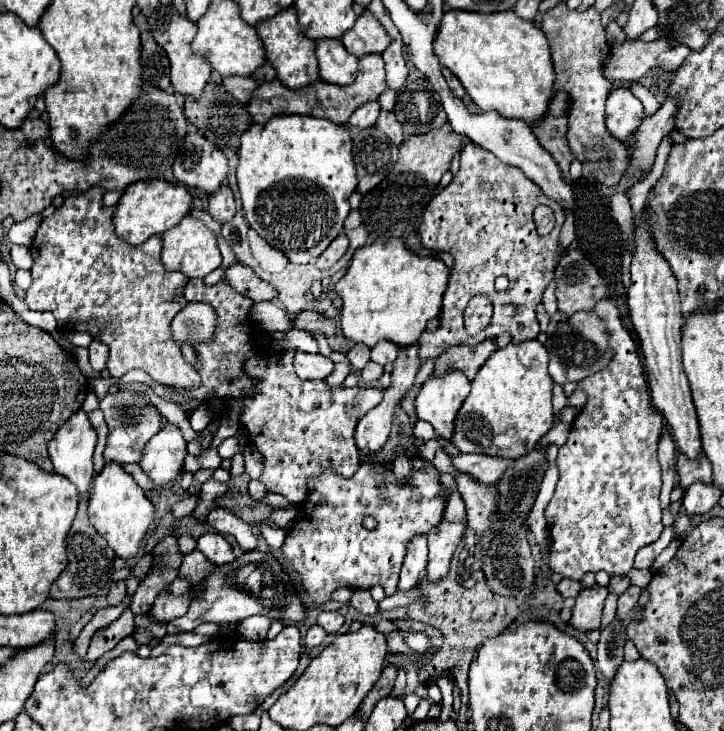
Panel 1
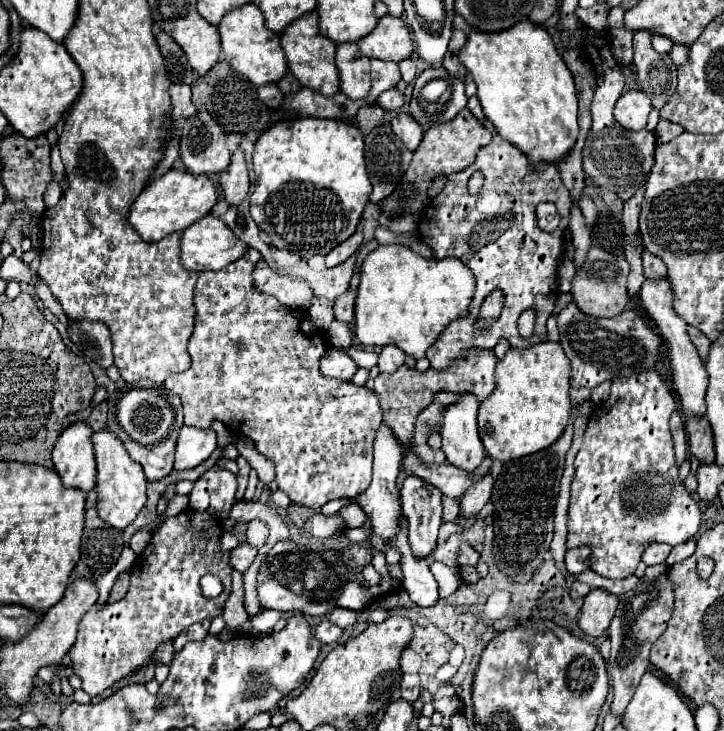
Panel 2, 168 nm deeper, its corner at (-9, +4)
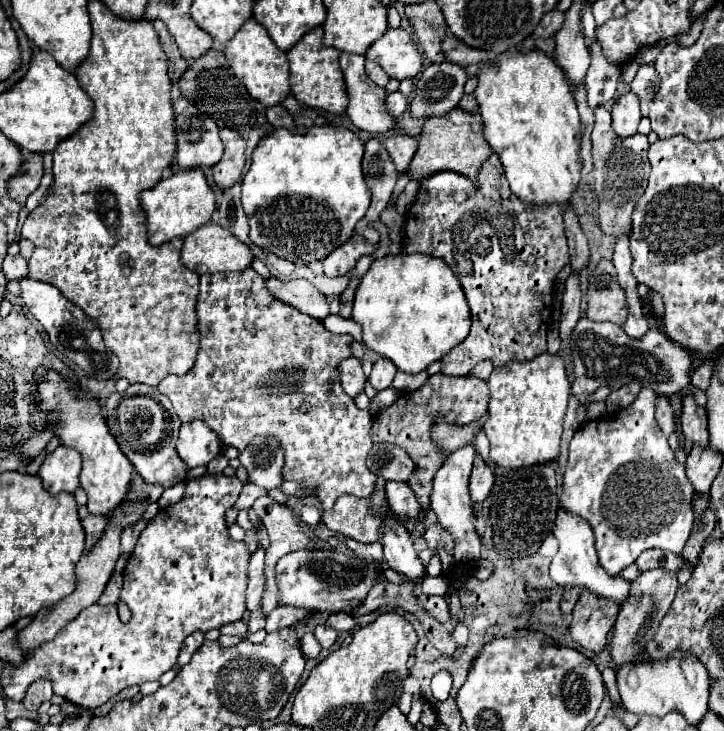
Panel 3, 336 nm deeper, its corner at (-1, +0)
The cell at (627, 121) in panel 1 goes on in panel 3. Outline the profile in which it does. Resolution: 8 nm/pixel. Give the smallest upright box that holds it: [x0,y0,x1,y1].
[612,91,642,137]

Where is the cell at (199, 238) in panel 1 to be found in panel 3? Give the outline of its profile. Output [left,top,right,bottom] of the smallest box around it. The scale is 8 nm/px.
[180,223,254,273]

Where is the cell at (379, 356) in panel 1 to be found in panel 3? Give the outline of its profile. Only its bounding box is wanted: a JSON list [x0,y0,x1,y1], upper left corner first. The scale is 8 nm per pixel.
[370,357,396,391]

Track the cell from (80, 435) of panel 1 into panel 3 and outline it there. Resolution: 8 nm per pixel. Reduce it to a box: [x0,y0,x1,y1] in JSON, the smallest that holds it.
[38,445,82,495]

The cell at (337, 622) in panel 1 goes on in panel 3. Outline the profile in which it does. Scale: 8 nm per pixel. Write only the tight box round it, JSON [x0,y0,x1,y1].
[326,611,356,631]

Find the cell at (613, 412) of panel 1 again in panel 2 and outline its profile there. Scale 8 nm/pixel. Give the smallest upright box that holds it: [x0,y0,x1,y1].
[568,371,702,579]

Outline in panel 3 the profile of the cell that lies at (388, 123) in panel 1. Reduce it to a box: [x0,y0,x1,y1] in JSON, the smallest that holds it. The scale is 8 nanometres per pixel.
[386,131,418,173]

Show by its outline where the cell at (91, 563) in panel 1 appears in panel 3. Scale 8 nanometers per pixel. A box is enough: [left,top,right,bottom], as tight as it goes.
[76,489,108,551]

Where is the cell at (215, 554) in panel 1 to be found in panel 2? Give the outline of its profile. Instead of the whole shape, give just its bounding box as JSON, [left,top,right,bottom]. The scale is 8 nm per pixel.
[232,545,258,573]

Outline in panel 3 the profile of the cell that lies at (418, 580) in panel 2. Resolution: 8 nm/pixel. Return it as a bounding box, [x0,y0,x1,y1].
[422,577,450,595]

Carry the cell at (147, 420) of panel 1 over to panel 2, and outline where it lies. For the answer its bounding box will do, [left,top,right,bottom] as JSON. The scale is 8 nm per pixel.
[108,390,184,481]

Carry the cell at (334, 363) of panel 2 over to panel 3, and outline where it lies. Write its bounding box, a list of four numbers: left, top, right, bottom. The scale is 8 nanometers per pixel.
[338,357,366,397]

